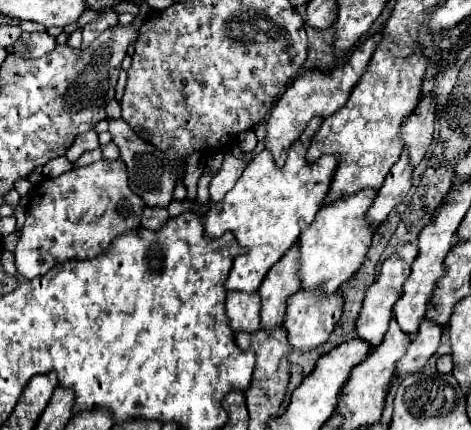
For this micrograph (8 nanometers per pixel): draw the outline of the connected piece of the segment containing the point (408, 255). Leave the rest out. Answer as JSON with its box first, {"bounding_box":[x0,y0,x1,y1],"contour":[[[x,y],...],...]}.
{"bounding_box":[356,243,418,347],"contour":[[[406,243],[406,245],[400,245],[396,249],[396,253],[392,253],[384,263],[382,263],[382,269],[380,269],[380,275],[378,279],[366,289],[366,295],[364,295],[364,307],[360,311],[360,317],[356,321],[356,333],[368,341],[372,347],[380,345],[380,339],[384,339],[384,333],[388,331],[388,323],[392,319],[392,307],[394,303],[402,297],[402,285],[404,281],[408,279],[410,275],[410,265],[412,261],[416,259],[418,255],[418,247],[414,243]]]}

